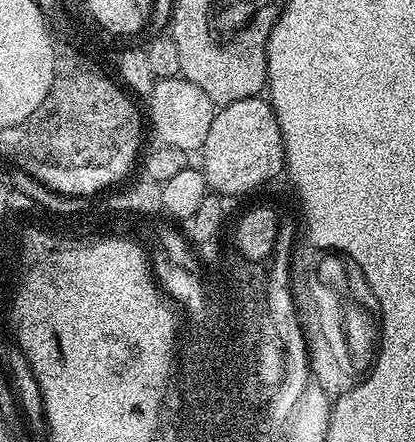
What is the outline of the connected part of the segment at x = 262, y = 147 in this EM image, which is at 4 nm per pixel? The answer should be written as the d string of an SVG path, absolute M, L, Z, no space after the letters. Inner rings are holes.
M255 97L232 101L215 114L212 129L208 129L208 137L204 137L200 152L200 170L206 178L207 188L213 194L227 197L257 192L264 185L266 175L277 171L281 151L269 108L265 98Z

